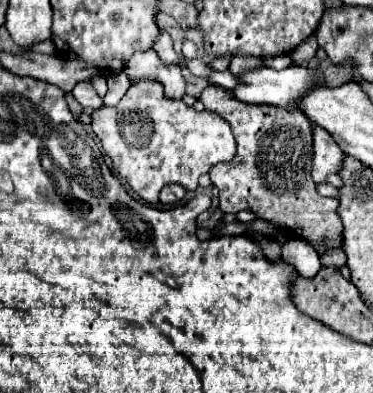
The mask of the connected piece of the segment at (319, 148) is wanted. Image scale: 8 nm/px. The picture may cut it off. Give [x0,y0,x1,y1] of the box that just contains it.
[312,127,342,183]

